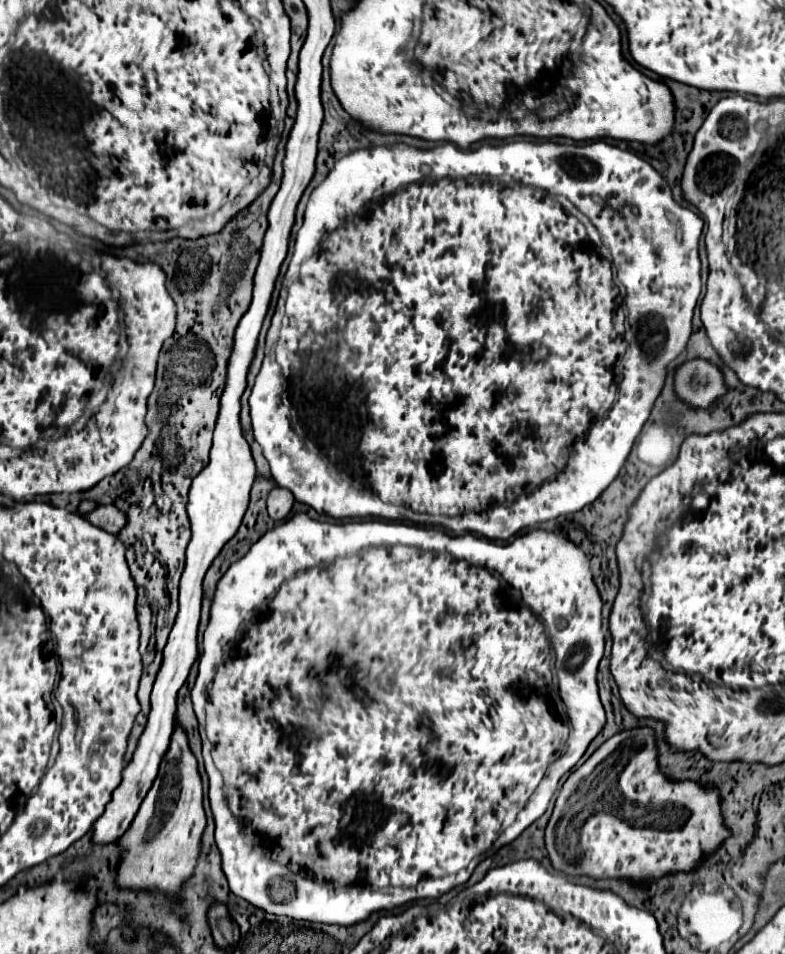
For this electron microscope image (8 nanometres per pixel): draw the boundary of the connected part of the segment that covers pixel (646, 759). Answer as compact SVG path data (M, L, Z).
M647 727L613 735L573 771L545 829L547 851L557 871L633 881L693 869L701 853L713 849L721 837L725 825L721 825L717 793L705 793L691 781L685 785L665 781L657 773L657 747Z

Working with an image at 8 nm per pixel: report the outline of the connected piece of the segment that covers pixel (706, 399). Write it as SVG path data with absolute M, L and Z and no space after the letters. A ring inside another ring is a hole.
M687 361L675 371L675 393L689 405L711 407L725 393L723 375L707 361Z

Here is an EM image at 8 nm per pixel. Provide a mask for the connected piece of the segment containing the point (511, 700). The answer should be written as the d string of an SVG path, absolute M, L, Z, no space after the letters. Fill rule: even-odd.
M297 513L293 515L289 521L285 521L283 525L267 531L249 551L245 557L241 557L237 563L233 563L227 573L221 577L221 581L217 583L217 591L215 591L215 599L213 599L213 605L211 605L211 619L209 619L209 625L207 625L207 631L205 631L205 639L203 639L203 655L199 657L199 675L197 675L197 681L191 689L191 700L193 709L197 719L199 719L199 733L202 740L202 756L204 761L205 771L207 771L207 777L209 779L209 802L215 817L215 843L221 857L223 857L223 873L229 881L229 887L231 891L249 901L251 905L267 911L267 913L273 913L273 915L285 915L285 917L291 917L291 919L297 919L297 921L311 921L311 923L335 923L335 925L355 925L359 921L365 921L371 913L375 911L381 911L381 909L393 909L397 905L403 905L407 901L415 901L415 899L425 899L425 897L441 897L443 893L447 893L451 887L455 887L459 883L459 877L457 873L465 867L469 867L469 863L475 859L475 857L487 857L487 855L493 855L497 849L501 849L503 845L511 843L515 837L519 837L535 819L539 819L549 803L551 803L551 797L555 795L557 787L559 787L559 781L565 773L569 773L577 761L583 757L583 753L587 751L587 745L597 737L597 733L603 729L605 725L605 711L603 711L603 705L599 701L599 693L597 693L597 665L603 657L603 647L605 647L605 639L603 639L603 631L601 631L601 607L603 607L603 601L597 593L597 587L593 585L593 577L591 577L591 569L589 569L589 561L585 557L585 553L581 553L581 549L577 549L577 545L573 545L569 539L565 537L559 537L555 533L549 533L549 531L541 531L541 529L535 529L535 531L529 531L525 535L519 535L515 537L513 541L509 543L495 543L490 539L479 539L479 537L473 537L472 533L466 533L462 536L451 537L448 533L438 527L418 526L418 525L405 525L397 521L387 521L380 519L366 519L365 521L349 521L349 522L322 522L318 520L309 519L305 513ZM545 631L547 631L547 637L555 649L555 655L557 655L557 663L555 663L555 669L557 669L556 681L558 684L559 695L567 705L567 717L569 717L569 723L571 723L571 733L569 733L569 725L567 725L567 719L563 715L557 717L557 709L549 709L549 703L547 703L547 685L551 683L551 669L549 669L549 663L551 663L551 653L549 653L549 641L545 637Z

